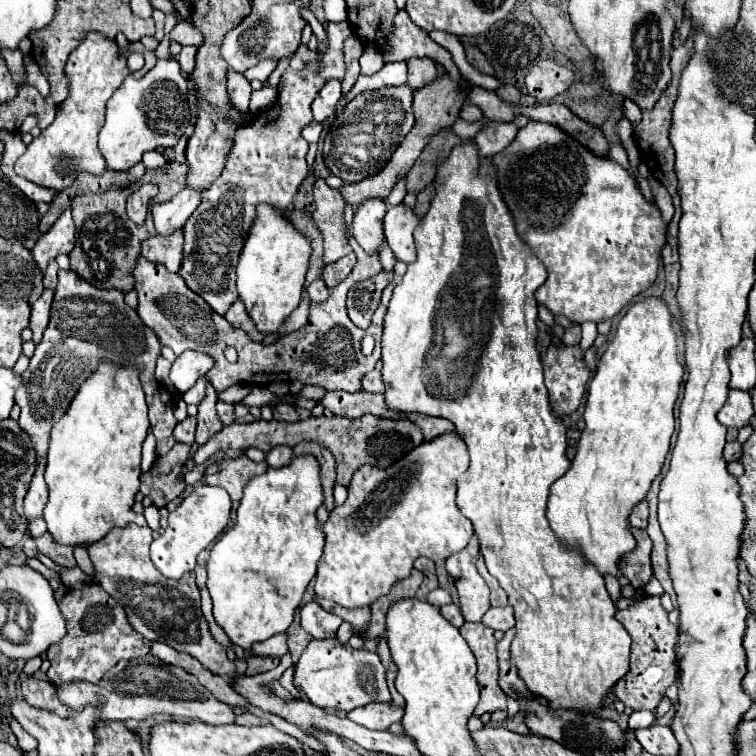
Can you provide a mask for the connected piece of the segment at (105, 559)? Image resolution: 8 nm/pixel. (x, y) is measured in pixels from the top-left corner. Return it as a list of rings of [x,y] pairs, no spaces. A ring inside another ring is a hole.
[[[127,525],[123,529],[109,531],[101,541],[91,545],[89,557],[95,565],[95,581],[119,603],[123,605],[129,623],[147,641],[165,641],[177,651],[185,651],[199,659],[211,673],[217,673],[229,681],[237,677],[235,665],[227,659],[225,647],[221,647],[211,631],[209,623],[201,613],[199,589],[195,585],[195,575],[185,573],[181,581],[167,581],[161,577],[157,567],[149,557],[151,529],[139,525]]]

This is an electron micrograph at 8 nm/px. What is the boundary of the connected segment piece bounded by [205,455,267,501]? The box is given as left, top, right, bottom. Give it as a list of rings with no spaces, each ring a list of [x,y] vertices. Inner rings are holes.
[[[249,457],[239,459],[225,459],[219,461],[221,471],[215,475],[205,475],[207,485],[223,487],[232,501],[240,501],[243,496],[243,487],[257,475],[267,471],[267,463],[255,463]]]

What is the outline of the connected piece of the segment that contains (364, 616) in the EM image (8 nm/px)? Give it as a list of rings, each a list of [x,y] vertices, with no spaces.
[[[315,597],[315,601],[319,601],[327,611],[339,615],[343,621],[349,621],[357,633],[363,631],[363,629],[367,627],[367,623],[369,623],[369,617],[371,617],[369,607],[345,609],[345,607],[341,607],[341,605],[337,605],[337,603],[333,603],[333,601],[327,601],[327,599],[321,599],[321,597]]]

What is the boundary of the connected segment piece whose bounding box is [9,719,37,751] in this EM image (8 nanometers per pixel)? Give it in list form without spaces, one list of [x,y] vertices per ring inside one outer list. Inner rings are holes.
[[[15,719],[9,721],[9,727],[11,727],[11,731],[15,733],[17,743],[19,743],[19,747],[21,747],[23,751],[33,751],[33,749],[37,749],[37,739],[33,739]]]

